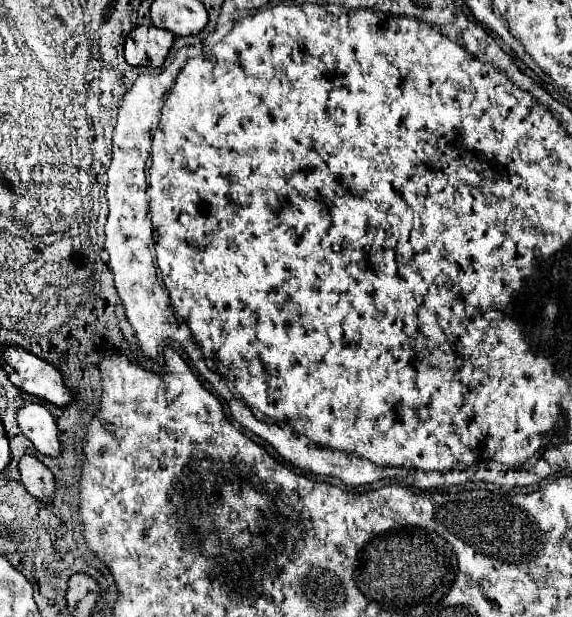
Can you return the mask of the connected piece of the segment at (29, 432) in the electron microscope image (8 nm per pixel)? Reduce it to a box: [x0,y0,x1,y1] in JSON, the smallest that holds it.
[18,404,62,458]

